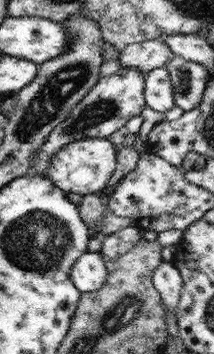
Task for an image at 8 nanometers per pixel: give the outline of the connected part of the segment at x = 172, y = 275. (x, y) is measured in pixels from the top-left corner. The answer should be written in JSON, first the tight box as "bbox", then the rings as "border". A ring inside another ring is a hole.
{"bbox":[154,261,185,312],"border":[[[163,261],[154,273],[154,285],[161,296],[161,301],[166,302],[167,311],[176,312],[185,283],[182,281],[181,271],[172,262]]]}

